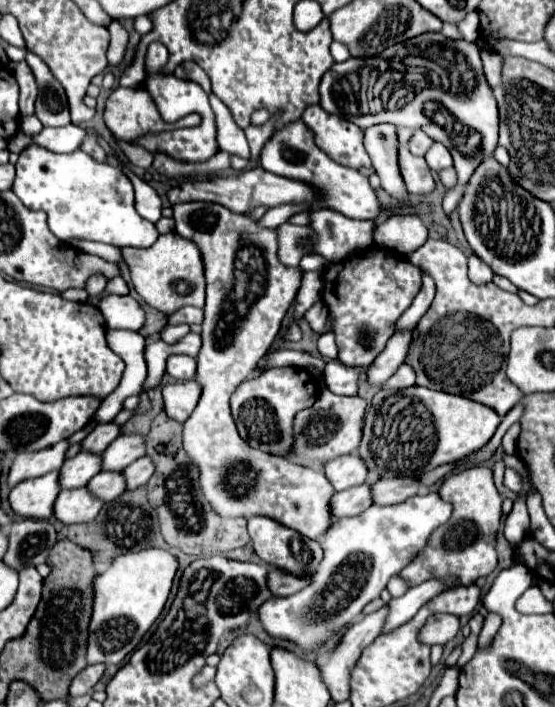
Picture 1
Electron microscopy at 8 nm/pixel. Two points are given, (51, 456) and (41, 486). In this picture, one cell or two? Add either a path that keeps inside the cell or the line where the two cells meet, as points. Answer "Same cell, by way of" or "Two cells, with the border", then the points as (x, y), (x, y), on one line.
Two cells, with the border (11, 490), (18, 483), (26, 481), (26, 479), (42, 477), (46, 473), (59, 471)

